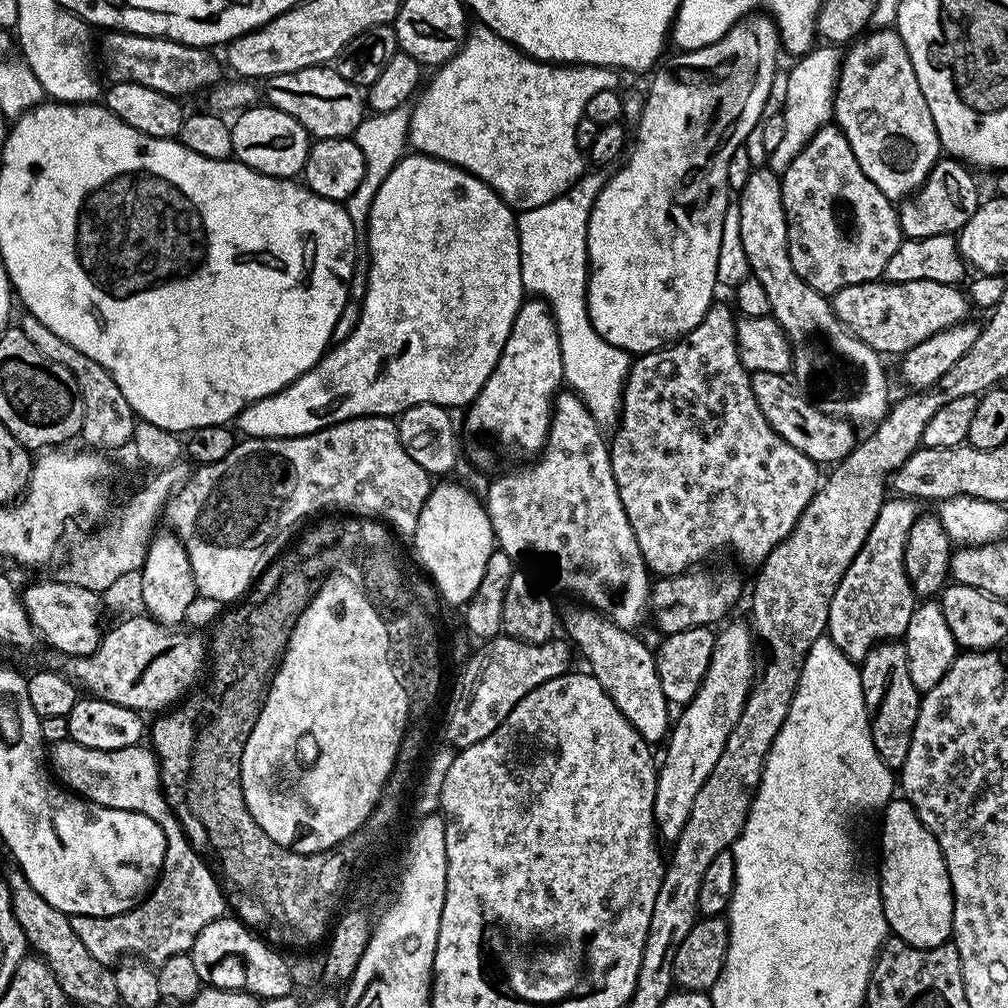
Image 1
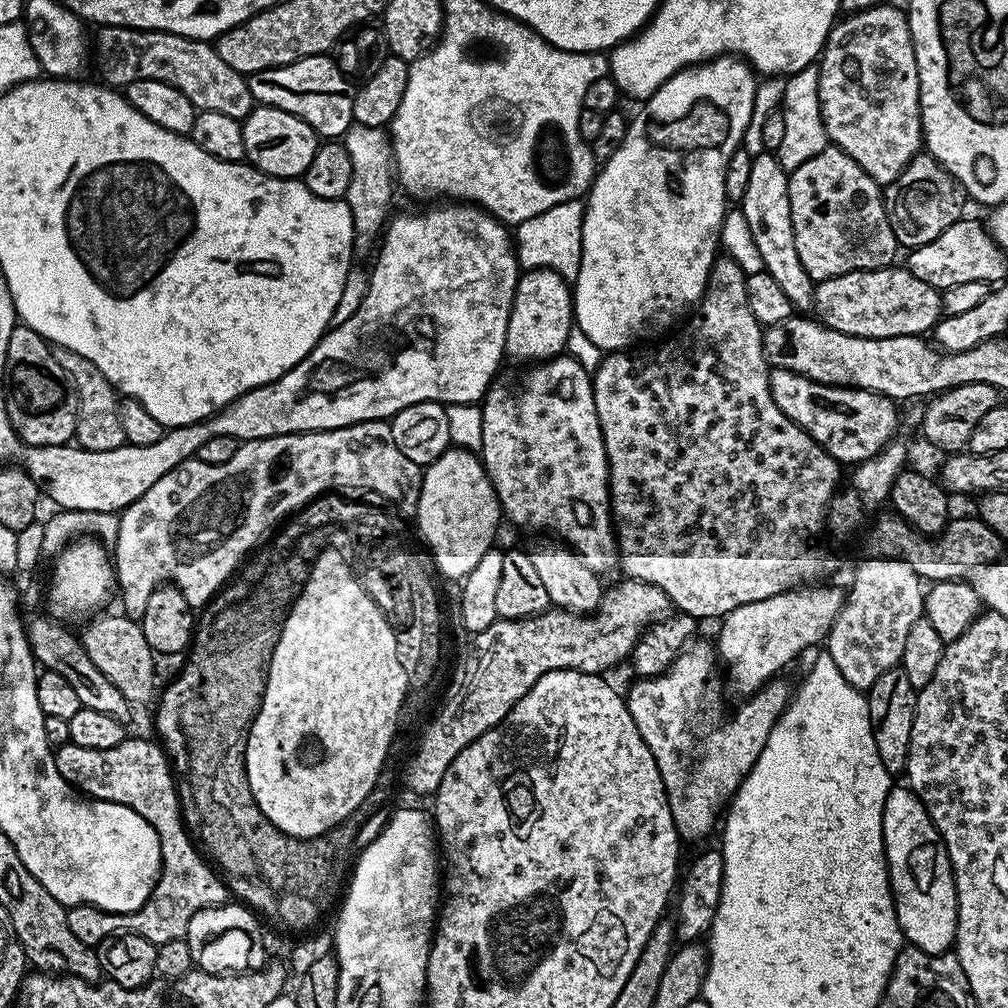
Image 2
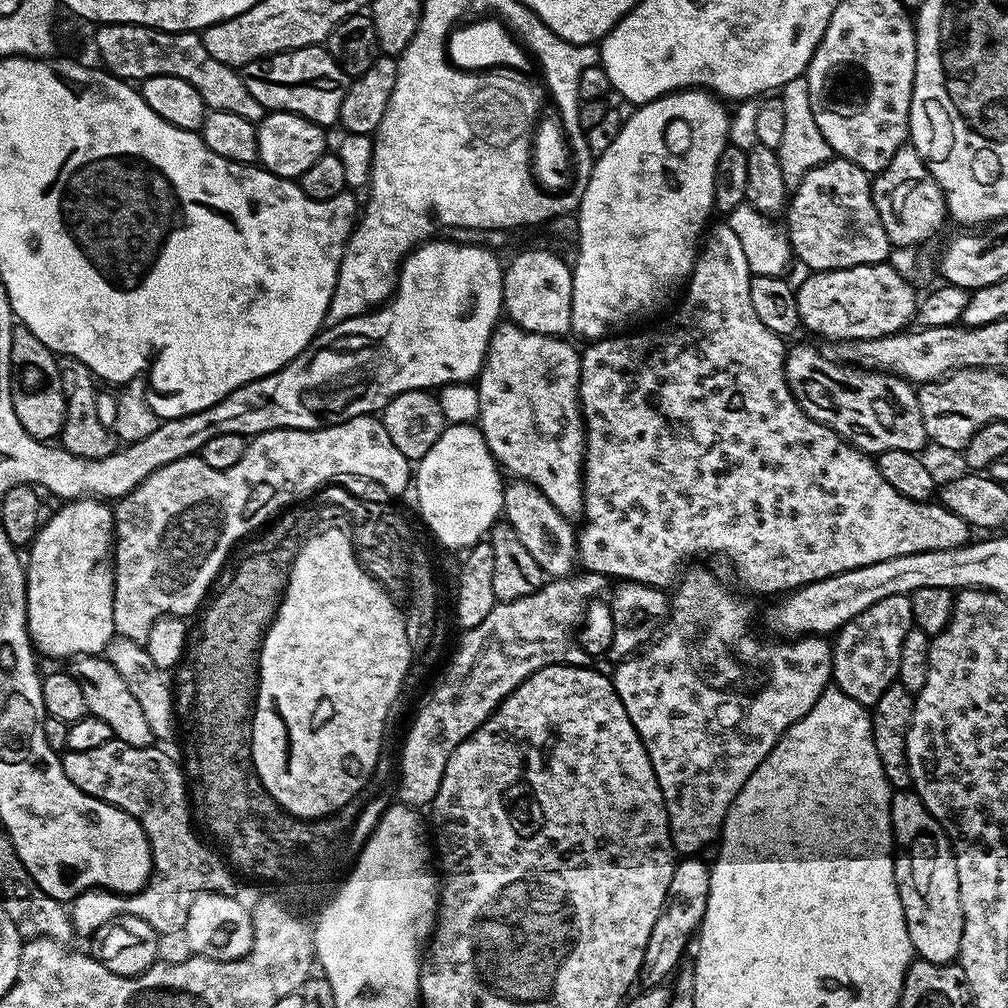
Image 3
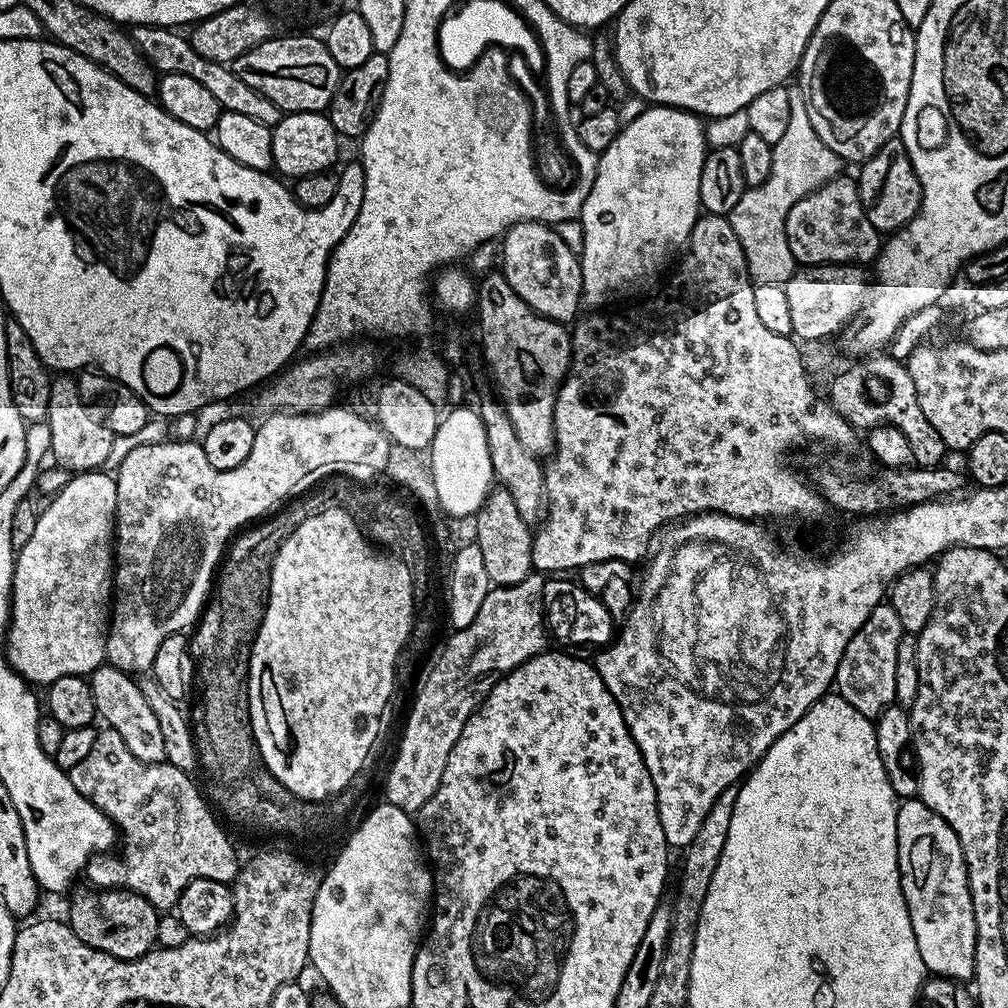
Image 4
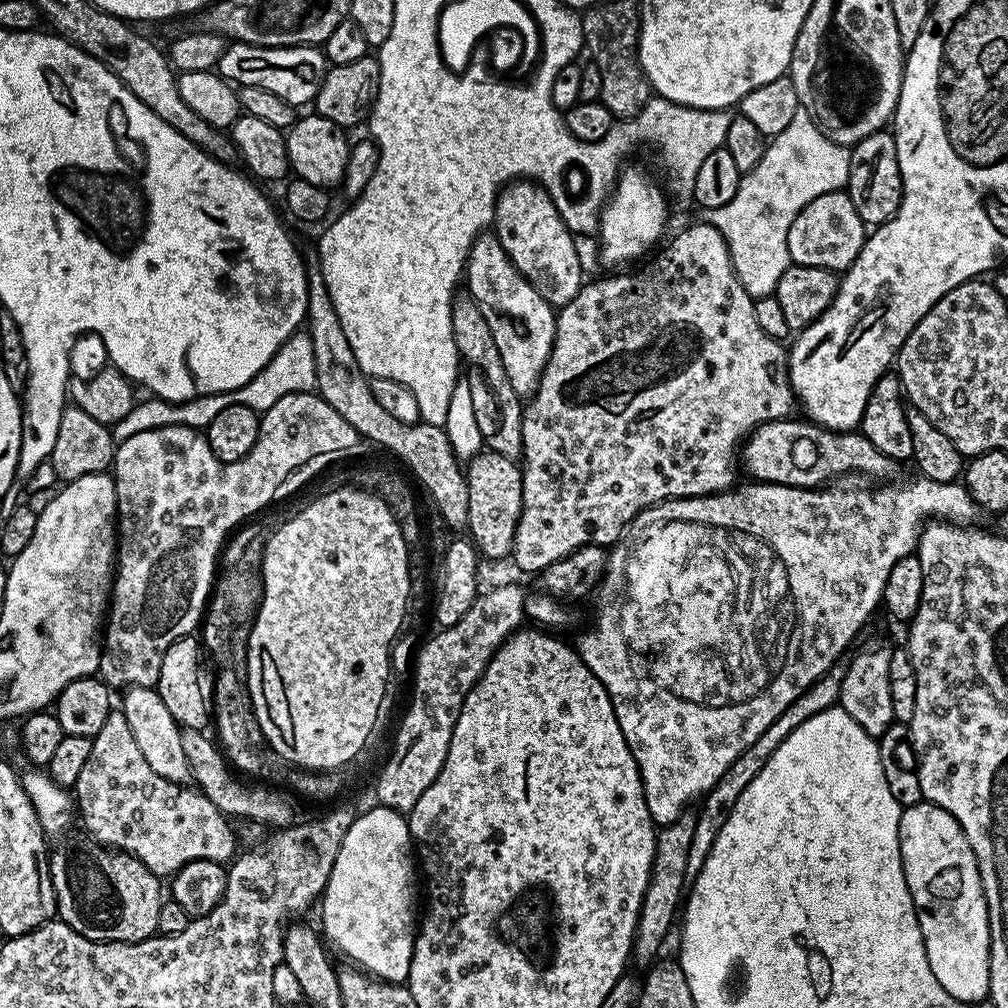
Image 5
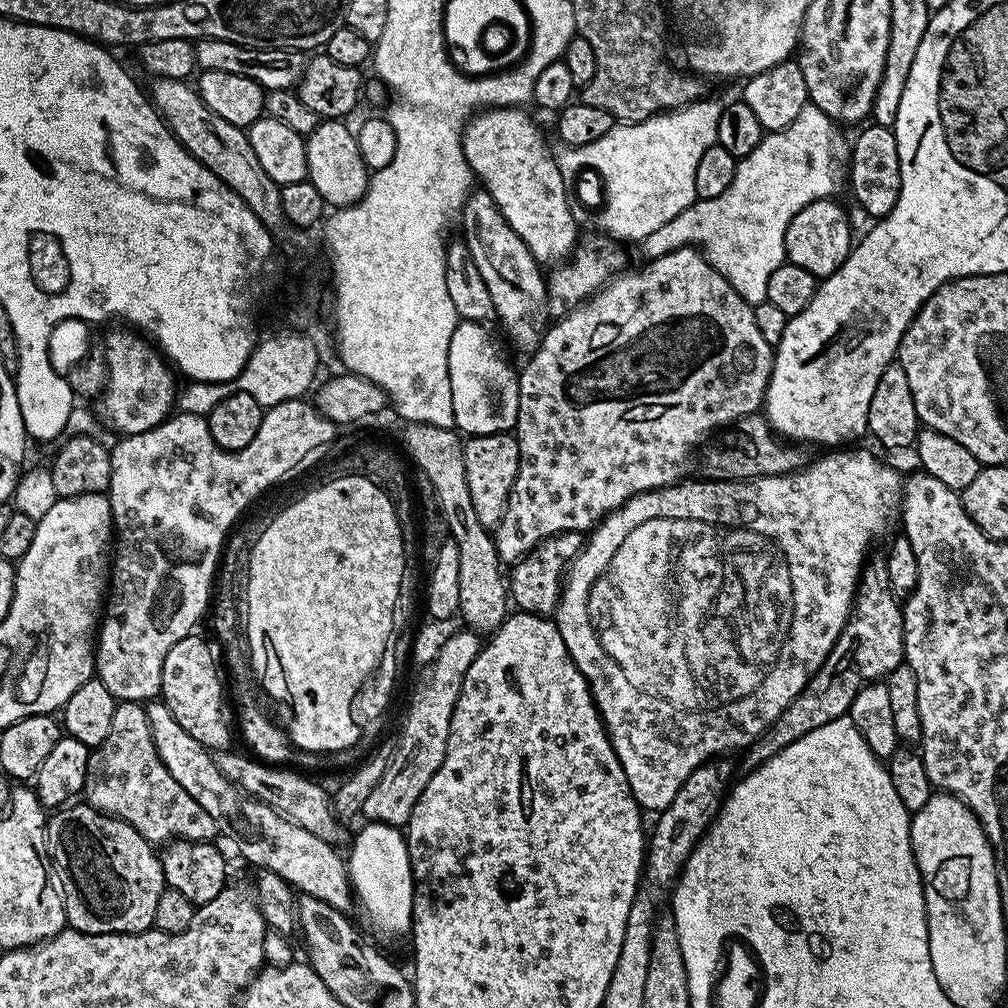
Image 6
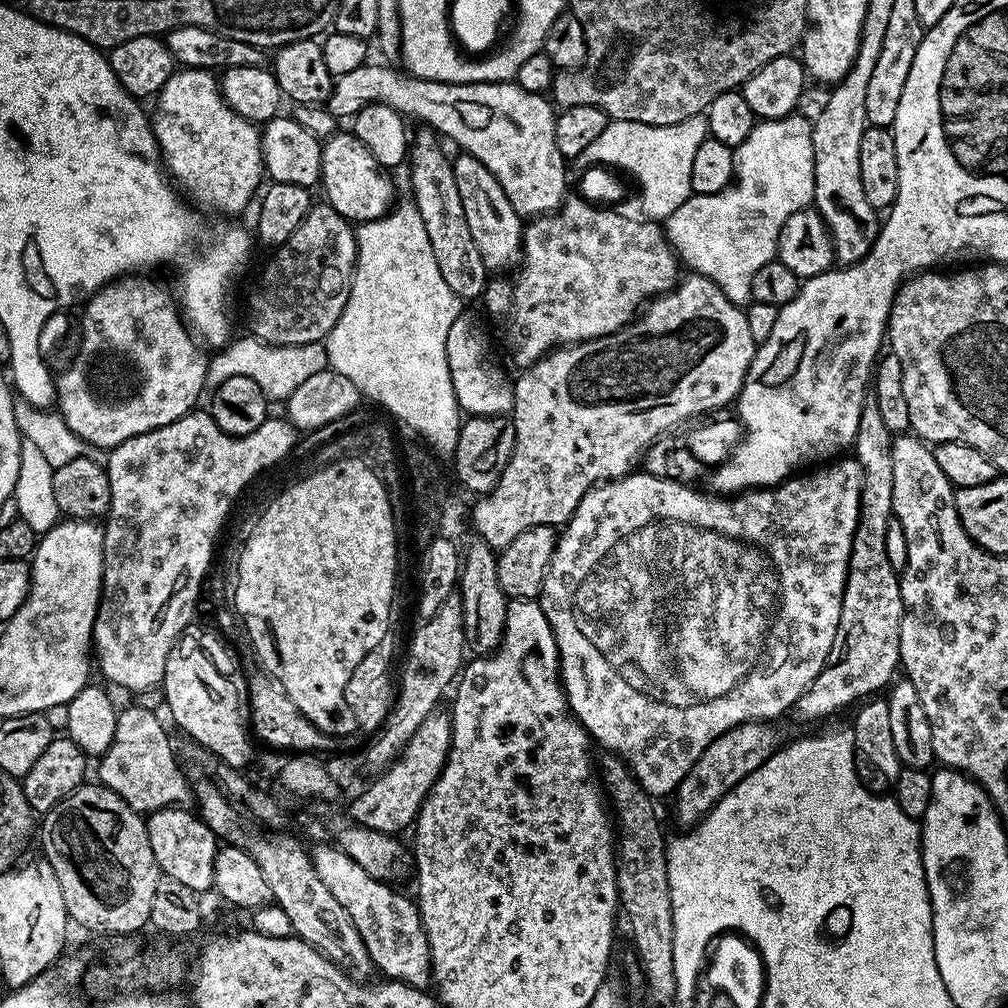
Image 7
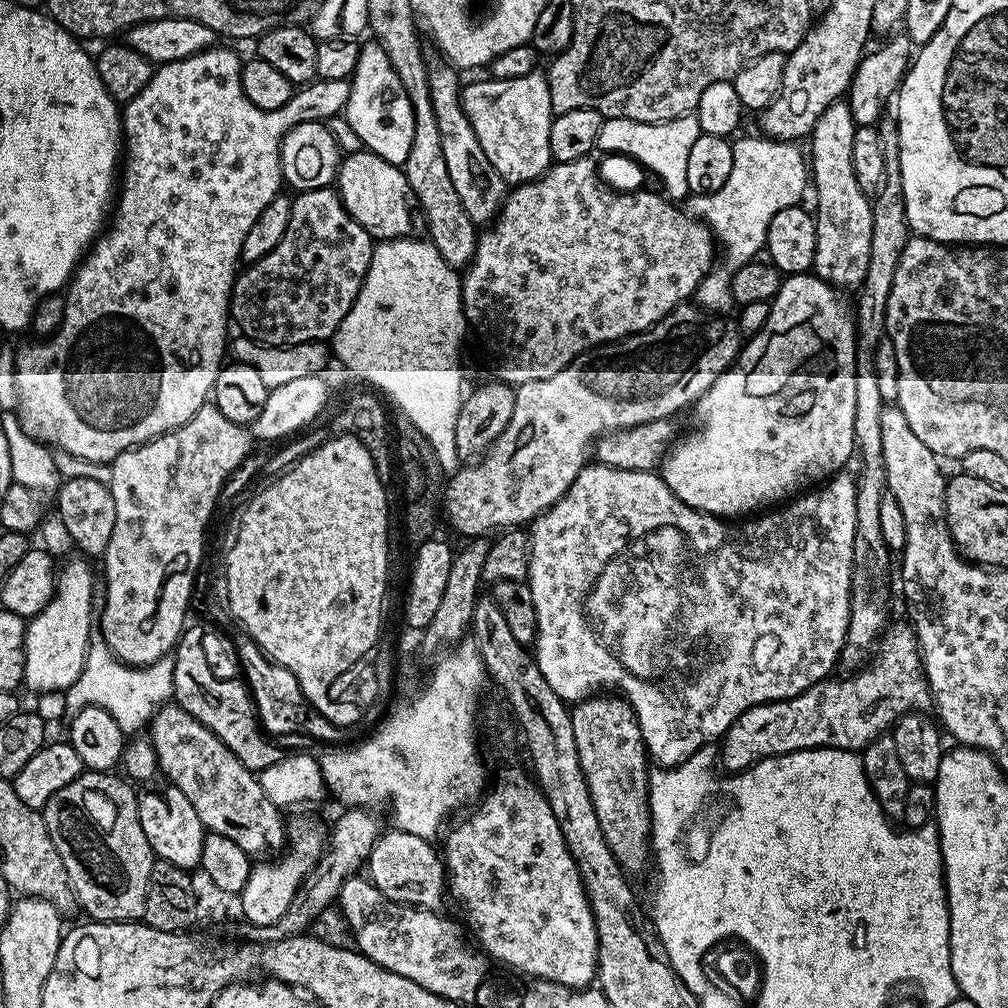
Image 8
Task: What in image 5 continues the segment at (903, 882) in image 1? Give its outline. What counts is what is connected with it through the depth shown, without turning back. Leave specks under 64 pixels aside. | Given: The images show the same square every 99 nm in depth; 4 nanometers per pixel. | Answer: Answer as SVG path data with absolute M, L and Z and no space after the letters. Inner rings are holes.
M915 804L900 813L900 849L906 886L910 886L910 898L914 898L918 926L922 930L926 958L930 962L930 970L934 970L934 978L942 982L942 990L946 990L946 994L950 994L955 1000L961 1000L966 1006L972 1006L979 1000L987 1001L990 990L988 903L974 850L970 850L970 842L962 826L954 818L954 814L942 810L936 804Z

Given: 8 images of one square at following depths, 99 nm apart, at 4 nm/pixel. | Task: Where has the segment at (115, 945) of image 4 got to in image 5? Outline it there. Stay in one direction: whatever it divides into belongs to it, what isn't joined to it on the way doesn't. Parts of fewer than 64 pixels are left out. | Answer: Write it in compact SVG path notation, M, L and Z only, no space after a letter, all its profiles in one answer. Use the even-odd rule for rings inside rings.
M79 835L61 839L50 856L59 919L91 940L133 944L157 935L161 877L153 874L136 856L106 848L87 835Z

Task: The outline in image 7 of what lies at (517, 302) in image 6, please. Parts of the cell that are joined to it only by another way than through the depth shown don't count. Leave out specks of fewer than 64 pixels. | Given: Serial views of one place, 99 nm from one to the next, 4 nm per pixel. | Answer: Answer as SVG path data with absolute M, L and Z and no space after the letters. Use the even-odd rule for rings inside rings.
M467 154L457 155L452 160L454 182L458 182L458 198L462 198L462 210L466 214L466 223L470 226L470 235L478 245L478 254L482 254L482 262L490 270L496 268L517 267L524 247L524 229L520 217L510 206L510 198L506 198L506 190L498 186L498 178L478 162L478 158Z

